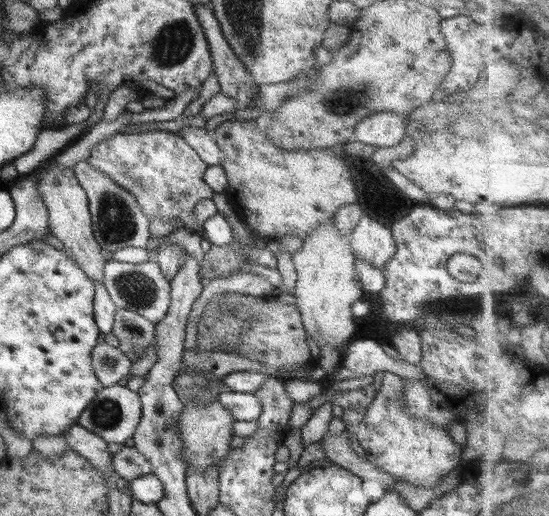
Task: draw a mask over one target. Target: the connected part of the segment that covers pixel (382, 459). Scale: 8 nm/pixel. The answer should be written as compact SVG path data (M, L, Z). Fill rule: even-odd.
M384 371L381 387L365 411L365 418L352 427L359 449L367 453L367 460L375 467L391 473L399 481L417 488L435 488L443 475L462 464L463 444L455 443L447 431L411 418L403 409L405 380Z

